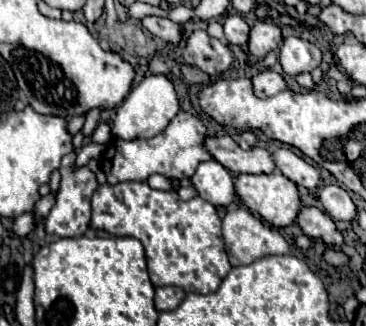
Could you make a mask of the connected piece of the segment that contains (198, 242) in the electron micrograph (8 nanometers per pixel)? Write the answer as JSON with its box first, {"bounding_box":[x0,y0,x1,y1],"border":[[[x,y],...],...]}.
{"bounding_box":[92,183,230,293],"border":[[[104,183],[92,195],[92,229],[126,235],[142,241],[148,273],[156,287],[176,285],[186,293],[212,293],[228,275],[230,261],[224,249],[220,217],[212,203],[194,197],[182,201],[176,191],[158,191],[148,183]]]}

